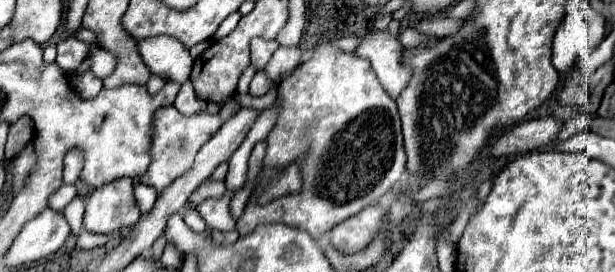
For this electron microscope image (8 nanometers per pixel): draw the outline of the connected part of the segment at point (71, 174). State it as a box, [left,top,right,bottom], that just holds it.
[63,150,83,184]

